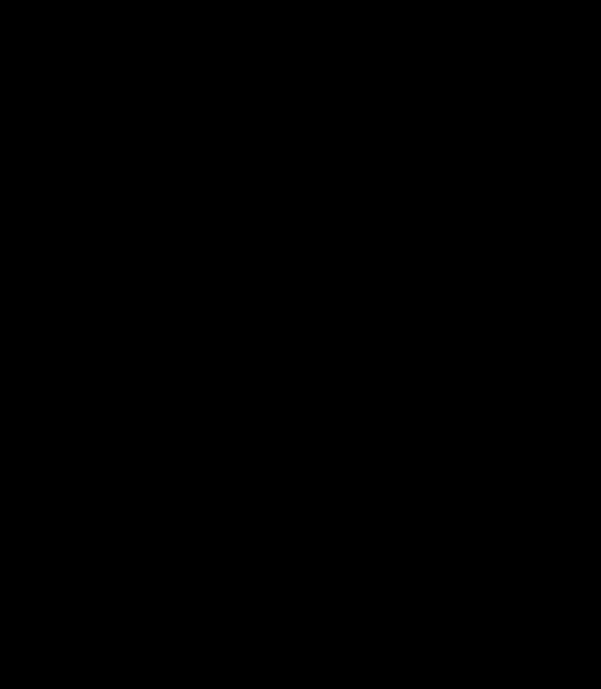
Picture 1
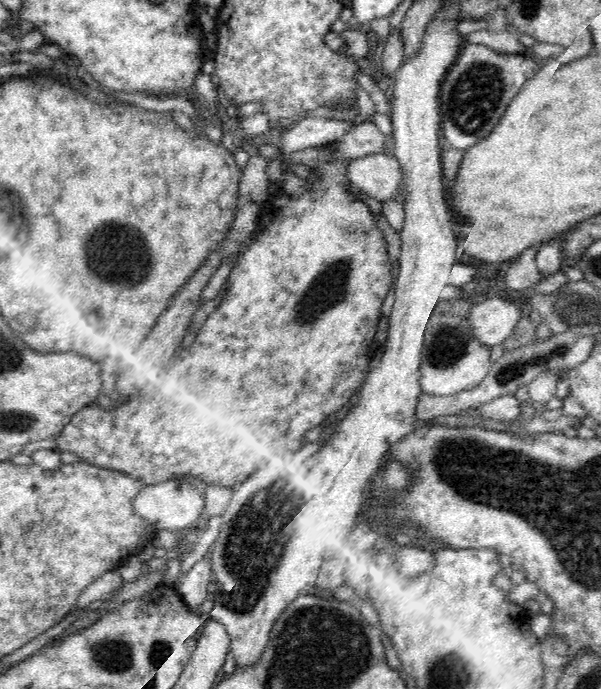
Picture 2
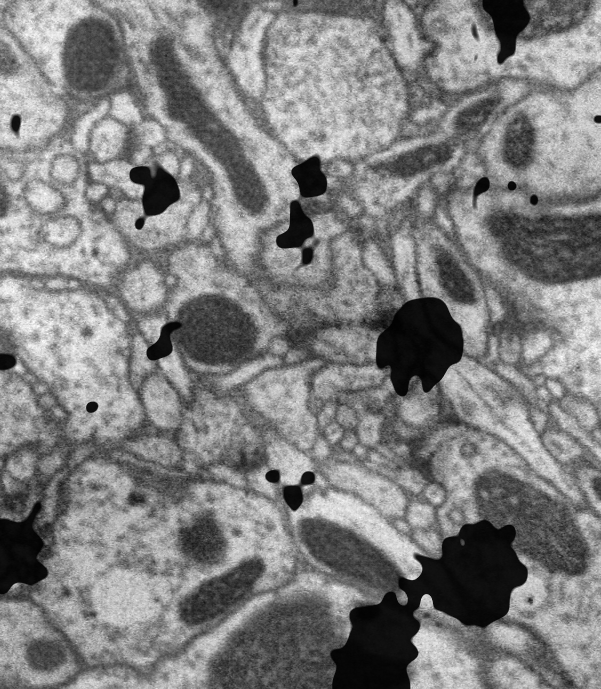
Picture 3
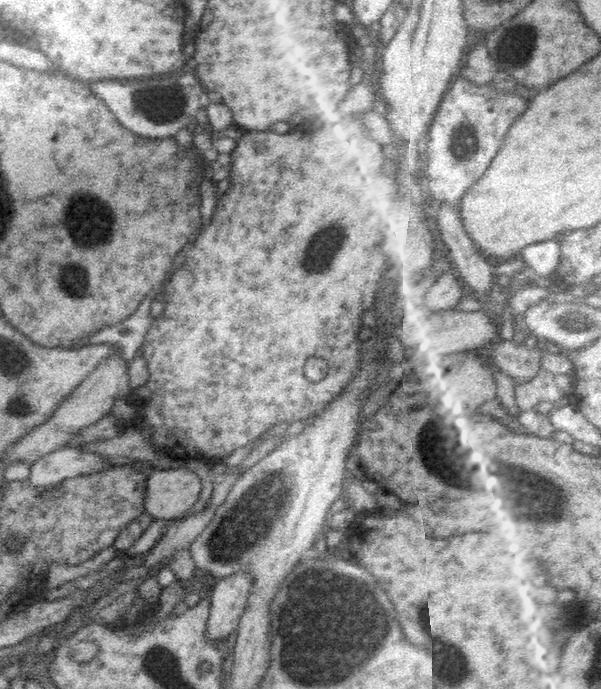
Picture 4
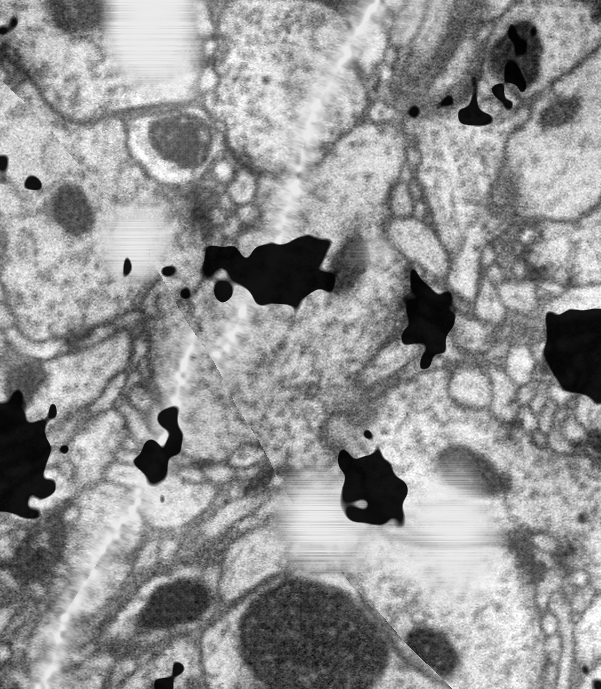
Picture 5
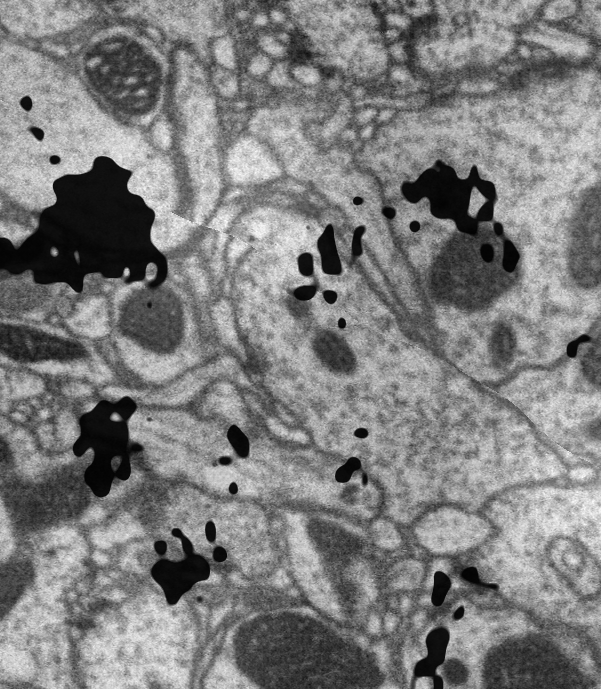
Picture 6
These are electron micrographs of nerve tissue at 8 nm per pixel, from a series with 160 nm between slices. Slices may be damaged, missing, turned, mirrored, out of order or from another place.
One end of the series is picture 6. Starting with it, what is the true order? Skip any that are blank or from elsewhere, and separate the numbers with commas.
6, 2, 4, 5, 3

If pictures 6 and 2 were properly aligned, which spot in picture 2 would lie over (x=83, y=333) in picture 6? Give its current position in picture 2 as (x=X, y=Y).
(x=527, y=343)

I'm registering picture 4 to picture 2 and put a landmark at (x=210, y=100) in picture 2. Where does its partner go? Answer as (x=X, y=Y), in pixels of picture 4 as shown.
(x=191, y=81)

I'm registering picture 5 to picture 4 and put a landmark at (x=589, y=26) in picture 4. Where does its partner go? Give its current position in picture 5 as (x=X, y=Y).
(x=592, y=21)

